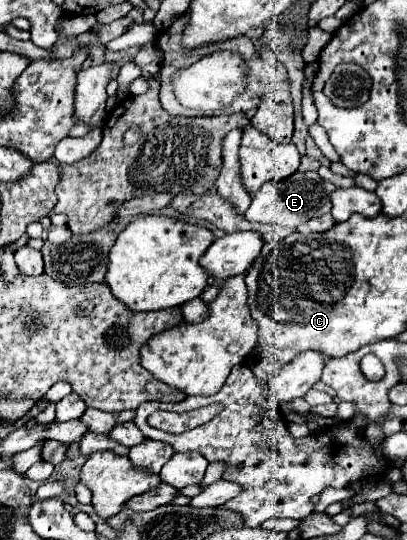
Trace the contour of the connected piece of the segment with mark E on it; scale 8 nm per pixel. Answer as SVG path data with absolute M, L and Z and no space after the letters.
M296 171L294 175L286 177L284 181L264 183L252 195L252 203L244 217L250 221L258 221L258 223L278 223L284 227L298 227L300 223L306 223L306 221L330 211L330 207L332 207L330 193L334 189L336 189L336 185L320 179L316 171L306 171L306 173Z

